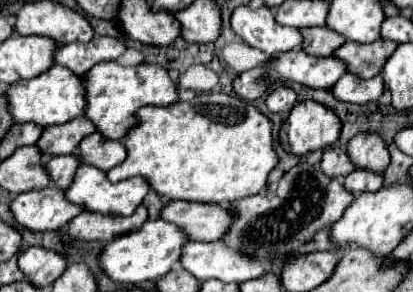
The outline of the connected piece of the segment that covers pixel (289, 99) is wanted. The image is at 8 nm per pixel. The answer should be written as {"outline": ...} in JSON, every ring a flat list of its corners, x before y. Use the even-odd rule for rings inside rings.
{"outline":[[278,87,278,89,274,89,268,95,266,105,268,105,268,109,272,113,280,113,282,117,286,117,290,113,290,109,296,105,296,101,298,101,298,97,296,97,294,89,290,89,290,87]]}

